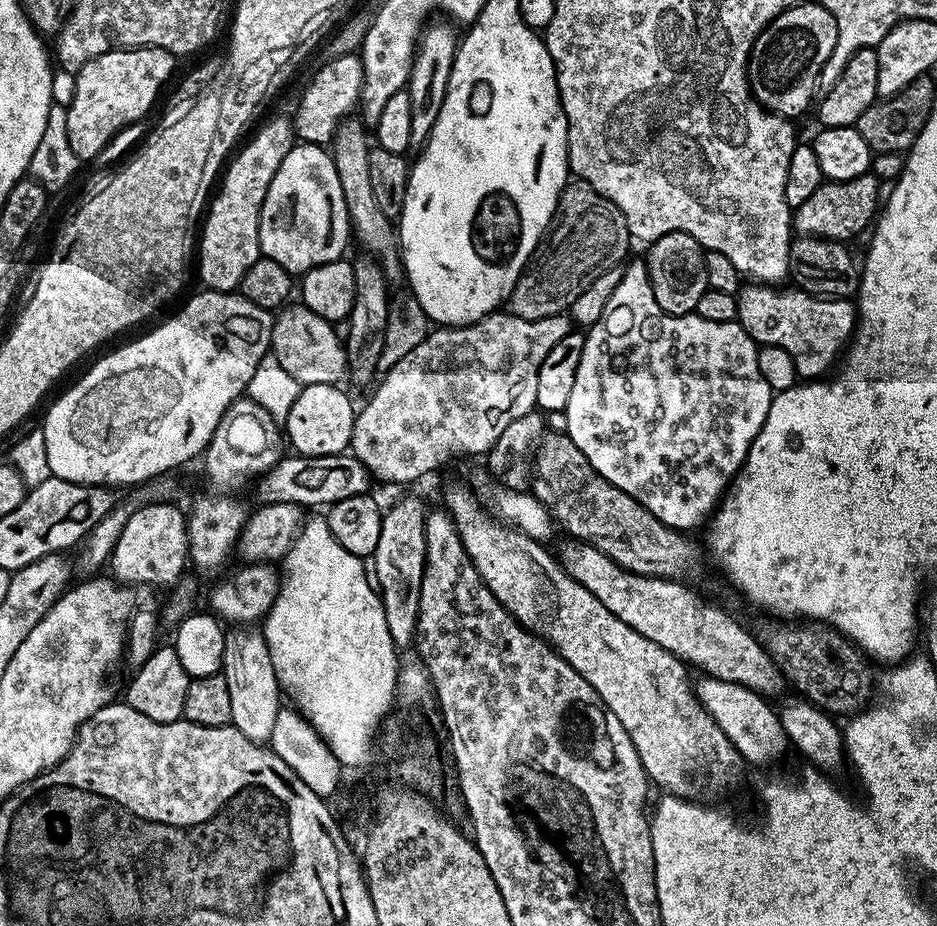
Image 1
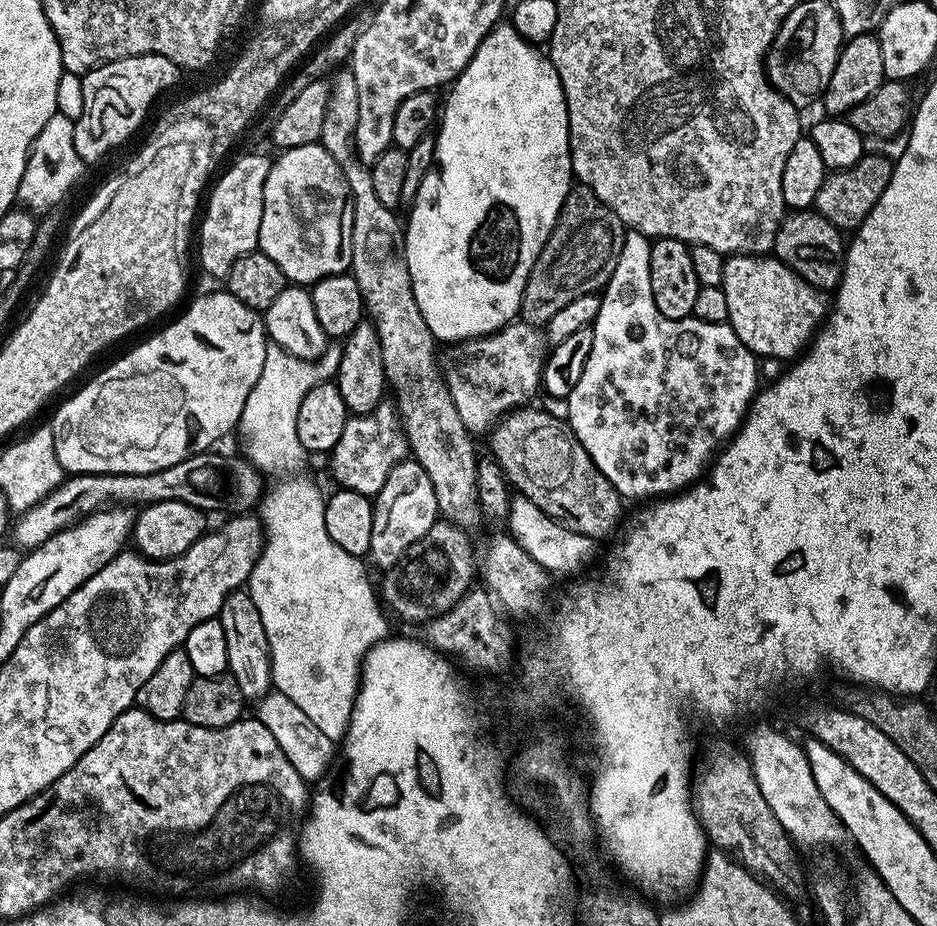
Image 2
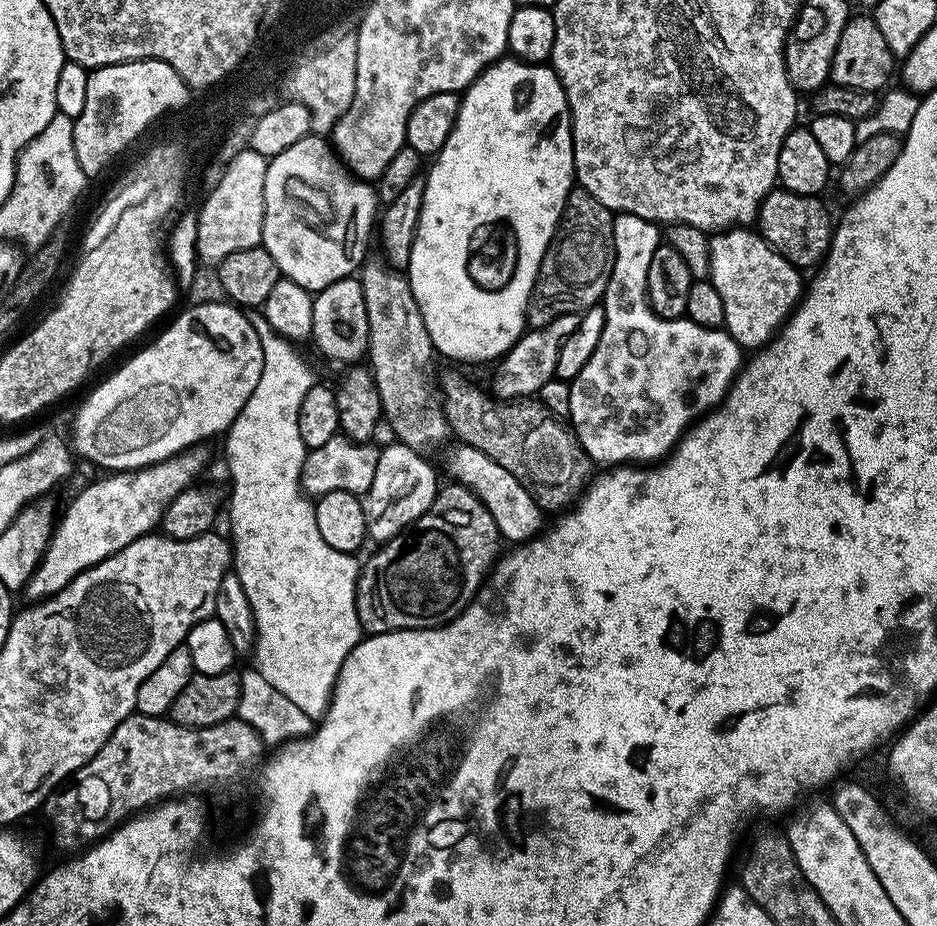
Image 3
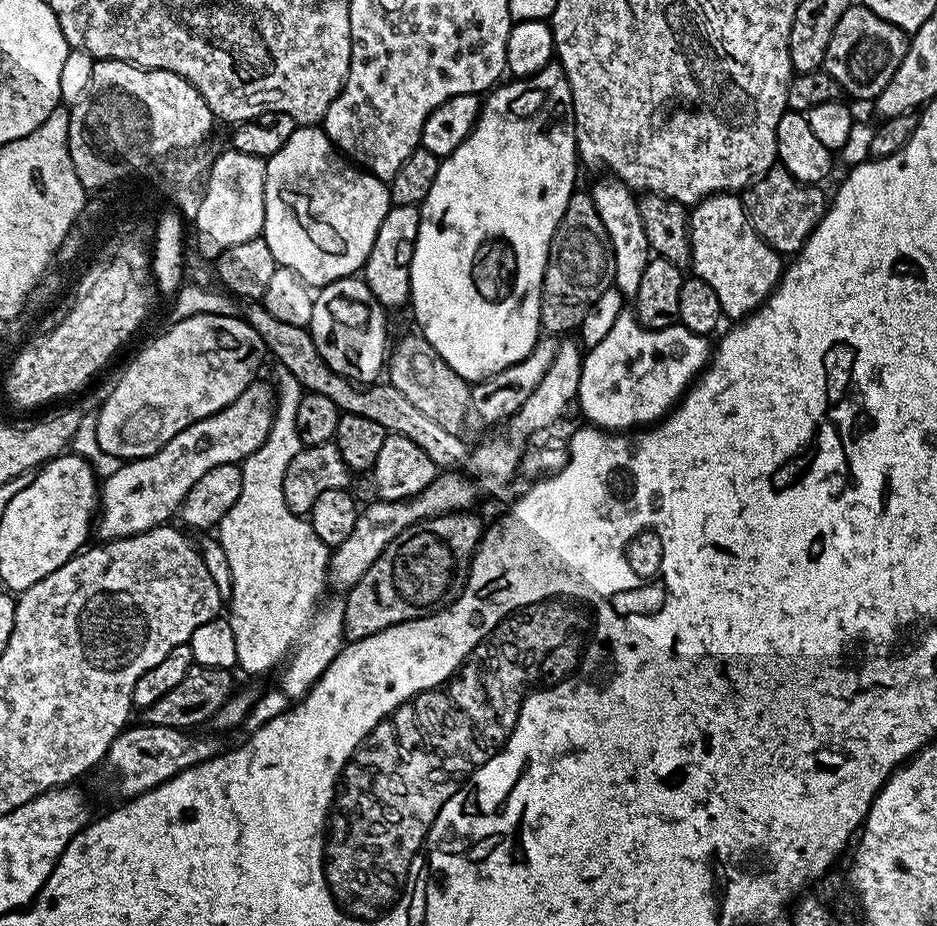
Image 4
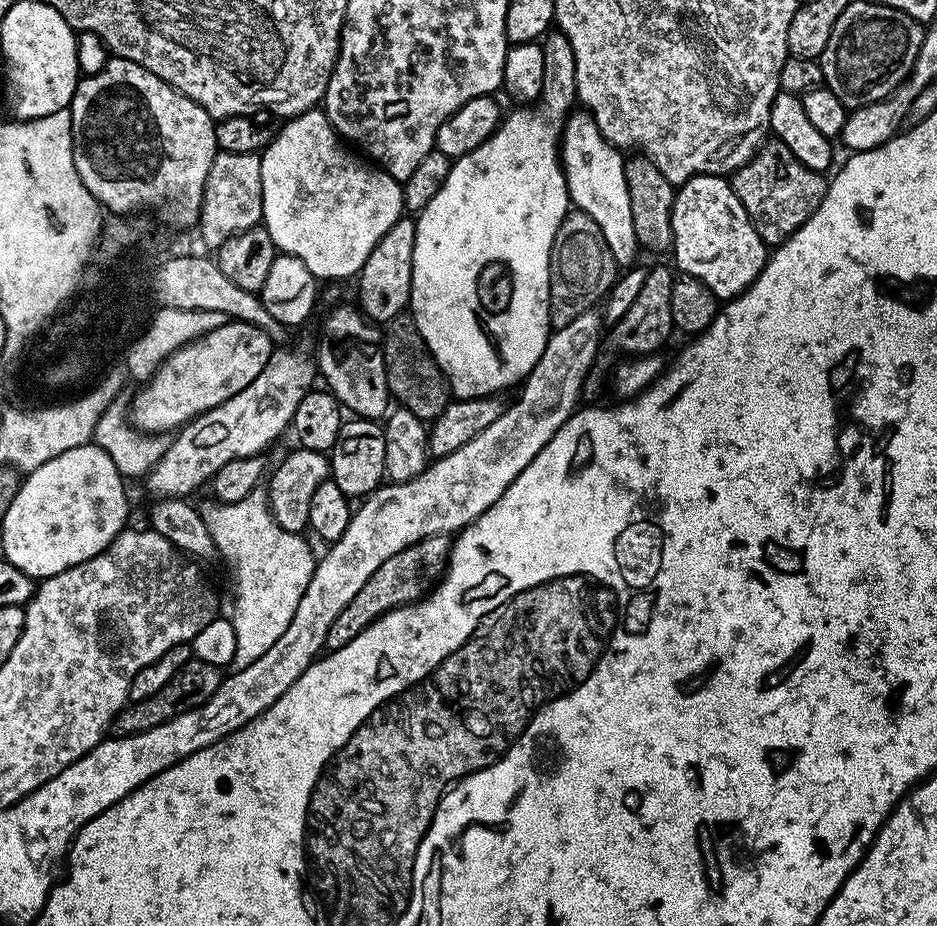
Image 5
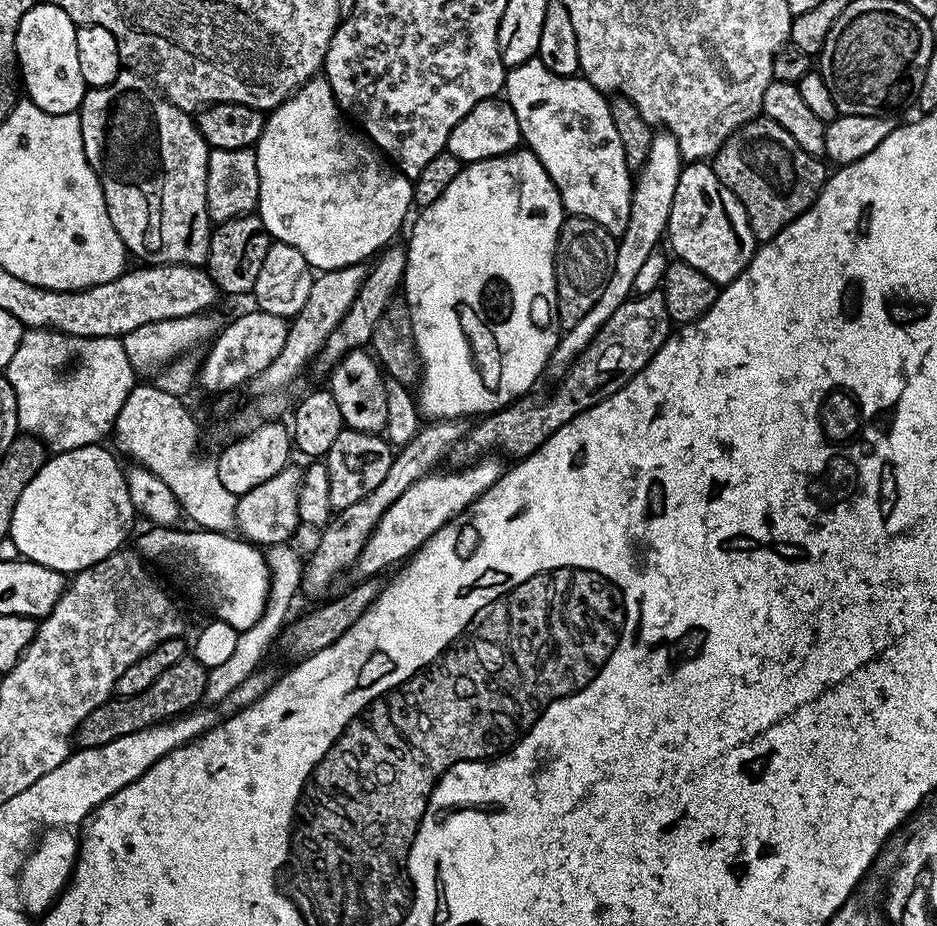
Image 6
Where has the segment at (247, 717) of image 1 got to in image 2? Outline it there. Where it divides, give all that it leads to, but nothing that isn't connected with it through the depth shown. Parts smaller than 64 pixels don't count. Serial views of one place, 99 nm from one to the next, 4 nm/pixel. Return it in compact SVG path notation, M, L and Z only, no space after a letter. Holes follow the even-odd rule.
M246 590L230 593L218 617L222 631L226 634L226 658L228 659L227 675L231 676L245 701L256 702L267 695L273 687L272 659L268 653L266 626L262 626L262 614Z

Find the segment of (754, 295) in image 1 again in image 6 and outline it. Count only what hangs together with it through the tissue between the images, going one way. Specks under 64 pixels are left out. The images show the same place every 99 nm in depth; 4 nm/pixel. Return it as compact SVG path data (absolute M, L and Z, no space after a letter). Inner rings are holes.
M688 162L681 167L668 215L666 240L672 243L671 255L675 259L702 270L718 286L734 282L746 270L758 247L742 202L716 177L708 162Z

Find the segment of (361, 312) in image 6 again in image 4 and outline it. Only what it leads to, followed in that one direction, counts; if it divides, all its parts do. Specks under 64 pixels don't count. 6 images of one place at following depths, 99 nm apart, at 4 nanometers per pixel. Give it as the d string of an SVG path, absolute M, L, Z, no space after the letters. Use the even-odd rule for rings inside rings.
M398 206L389 208L386 218L382 218L382 226L378 226L378 234L374 238L374 246L370 246L370 254L362 269L362 278L370 286L377 302L385 308L400 308L409 303L412 295L412 259L414 246L418 238L420 210L417 206Z

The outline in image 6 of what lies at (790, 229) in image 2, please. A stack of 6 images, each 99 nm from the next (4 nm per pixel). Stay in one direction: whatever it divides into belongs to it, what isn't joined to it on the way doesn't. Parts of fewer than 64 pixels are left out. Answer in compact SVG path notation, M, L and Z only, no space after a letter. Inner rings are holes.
M757 118L728 137L728 141L716 152L711 166L716 177L733 192L738 202L742 202L748 215L750 230L756 235L757 241L767 242L775 238L786 225L807 212L816 201L816 195L823 190L824 182L830 175L823 163L825 164L823 159L807 156L802 146L798 146L798 142L794 142L794 138L790 138L790 134L782 130L782 126L767 118Z

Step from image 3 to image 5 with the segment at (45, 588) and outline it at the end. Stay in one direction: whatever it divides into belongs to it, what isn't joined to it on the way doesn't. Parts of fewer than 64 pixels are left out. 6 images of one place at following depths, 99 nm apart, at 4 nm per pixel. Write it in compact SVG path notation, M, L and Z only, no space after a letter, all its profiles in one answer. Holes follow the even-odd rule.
M280 346L273 351L273 354L270 359L266 362L266 366L262 366L262 374L258 374L258 378L254 378L254 382L250 382L250 386L246 386L242 390L238 390L238 394L234 394L227 400L226 402L222 402L218 406L214 406L208 412L201 412L199 416L196 417L195 420L183 425L171 437L170 443L168 445L167 450L163 452L160 456L160 460L152 465L152 471L148 473L146 477L146 483L148 483L148 488L153 492L153 497L156 498L188 498L191 497L191 492L195 490L195 488L205 487L206 482L211 481L212 475L218 470L222 470L222 466L226 466L226 462L234 462L234 458L246 458L247 456L258 456L261 455L265 450L264 447L267 444L272 444L276 439L279 438L283 432L287 433L289 431L292 419L294 418L294 410L298 410L298 402L302 402L302 398L304 395L310 391L313 391L314 384L312 384L312 379L317 379L318 376L318 368L314 363L313 357L311 355L308 356L303 352L300 348L284 348L288 346Z

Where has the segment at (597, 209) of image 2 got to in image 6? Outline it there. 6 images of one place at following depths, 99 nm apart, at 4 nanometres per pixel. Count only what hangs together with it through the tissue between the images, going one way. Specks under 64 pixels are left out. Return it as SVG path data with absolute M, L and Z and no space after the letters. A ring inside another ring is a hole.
M565 215L560 233L556 239L556 319L561 329L567 330L578 322L578 318L582 318L582 314L586 314L586 310L590 310L590 306L594 306L598 302L598 298L602 294L602 290L606 286L606 282L612 273L612 267L616 261L616 245L617 237L612 236L602 226L598 226L598 222L594 222L590 218L582 218L581 216Z

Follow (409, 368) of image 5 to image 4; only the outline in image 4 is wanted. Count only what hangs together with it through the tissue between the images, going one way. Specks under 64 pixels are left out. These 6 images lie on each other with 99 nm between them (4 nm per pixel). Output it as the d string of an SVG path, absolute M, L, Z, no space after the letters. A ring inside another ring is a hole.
M422 334L404 336L391 345L386 356L386 380L394 386L421 414L431 418L442 430L459 433L464 419L470 416L472 390L469 381L464 380L441 356Z

